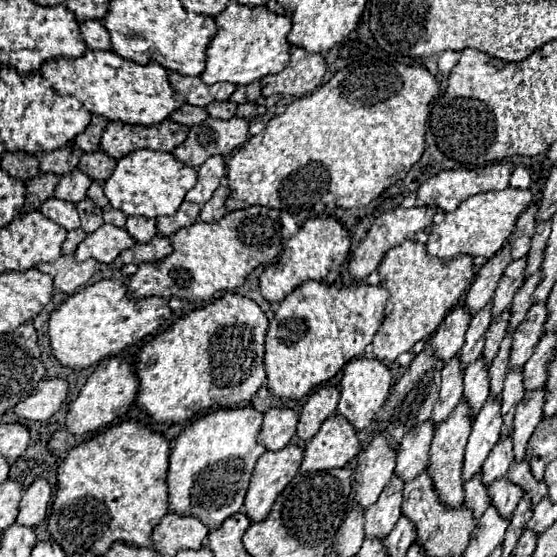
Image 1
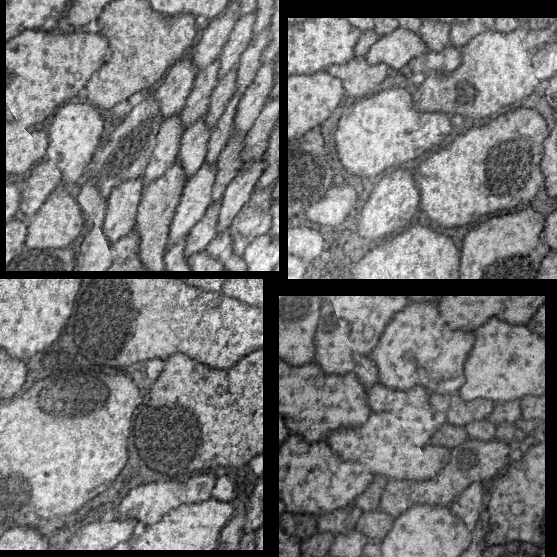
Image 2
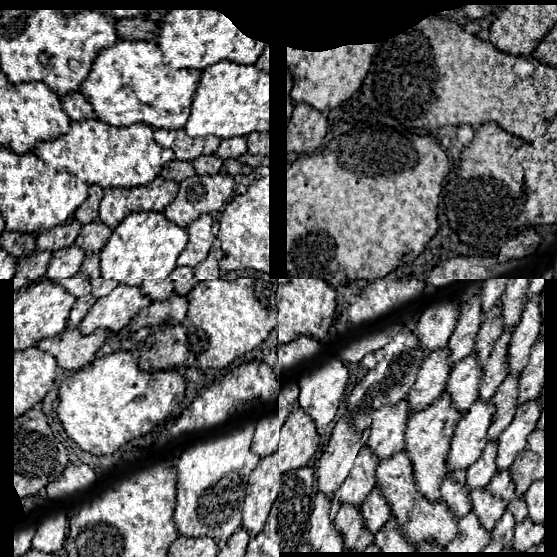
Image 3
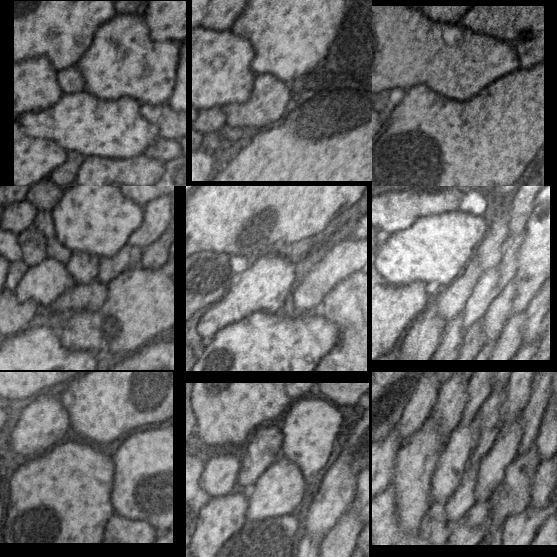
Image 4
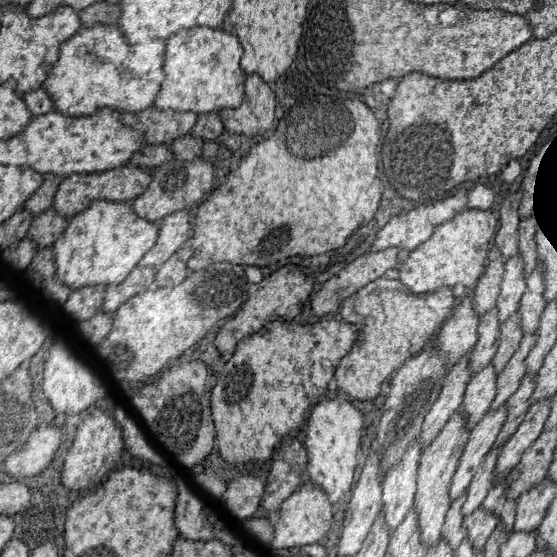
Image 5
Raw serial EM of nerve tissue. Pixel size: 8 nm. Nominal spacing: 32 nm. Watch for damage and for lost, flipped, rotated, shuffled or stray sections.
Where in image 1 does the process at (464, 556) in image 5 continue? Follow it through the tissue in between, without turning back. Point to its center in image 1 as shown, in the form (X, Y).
(489, 535)

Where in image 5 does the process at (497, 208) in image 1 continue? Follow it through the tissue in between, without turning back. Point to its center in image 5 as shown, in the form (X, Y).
(456, 254)

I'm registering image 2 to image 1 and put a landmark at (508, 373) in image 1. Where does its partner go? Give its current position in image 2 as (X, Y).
(224, 146)

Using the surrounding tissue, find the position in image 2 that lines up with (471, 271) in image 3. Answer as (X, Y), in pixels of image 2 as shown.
(154, 499)

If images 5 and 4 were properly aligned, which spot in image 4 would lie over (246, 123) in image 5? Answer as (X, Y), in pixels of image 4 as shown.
(249, 117)

